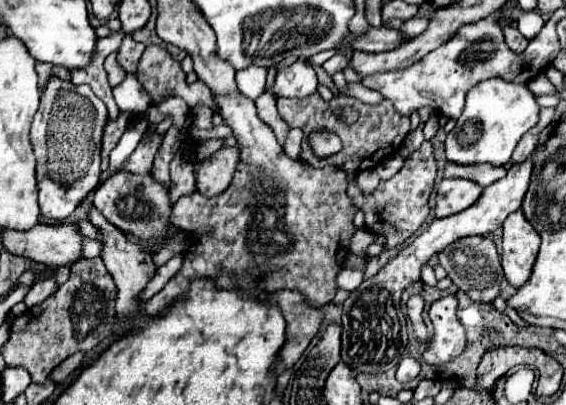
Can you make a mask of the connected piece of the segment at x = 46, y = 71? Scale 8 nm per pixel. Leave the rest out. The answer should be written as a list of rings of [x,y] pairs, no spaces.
[[[36,64],[36,72],[40,78],[40,86],[44,86],[48,76],[52,76],[52,74],[60,76],[60,78],[68,78],[68,70],[60,68],[60,66],[50,66],[50,64]]]

